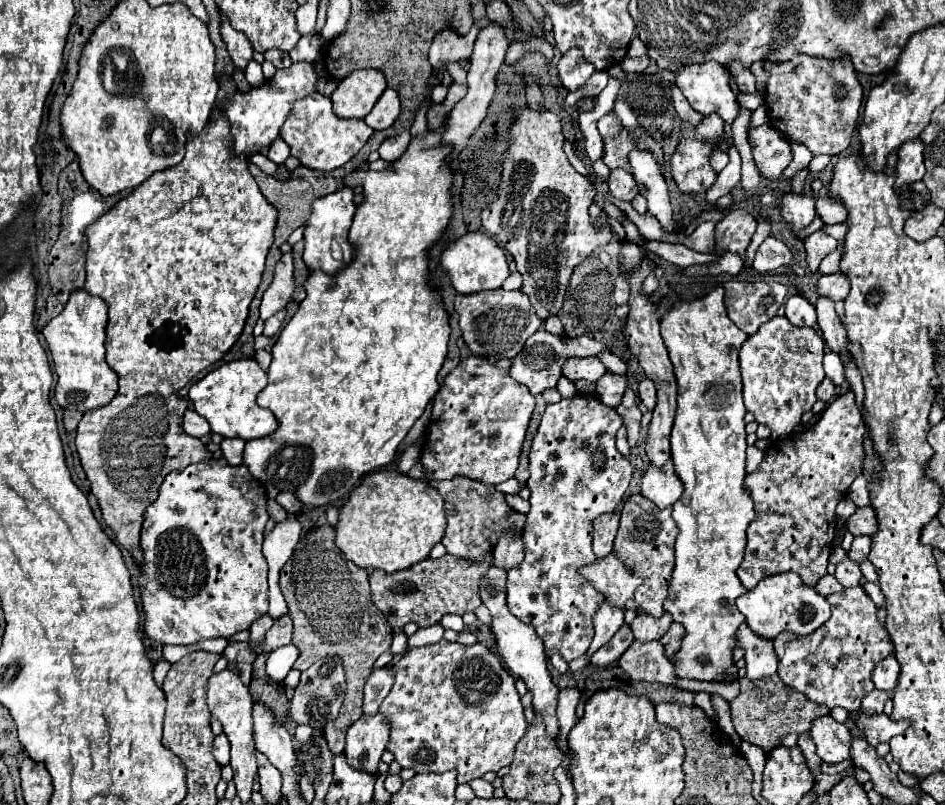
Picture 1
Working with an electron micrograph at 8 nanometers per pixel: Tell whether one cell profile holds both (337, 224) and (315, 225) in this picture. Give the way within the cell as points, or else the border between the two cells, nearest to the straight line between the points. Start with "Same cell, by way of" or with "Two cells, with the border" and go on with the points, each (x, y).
Same cell, by way of (341, 219)

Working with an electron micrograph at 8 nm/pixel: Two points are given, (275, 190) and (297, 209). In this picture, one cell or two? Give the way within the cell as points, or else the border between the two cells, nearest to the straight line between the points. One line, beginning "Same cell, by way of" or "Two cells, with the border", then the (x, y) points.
Same cell, by way of (287, 198)

